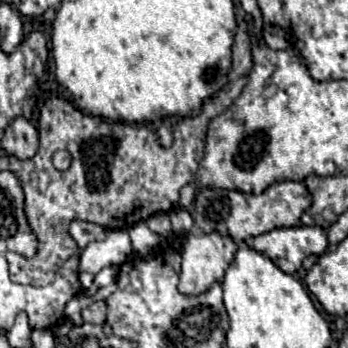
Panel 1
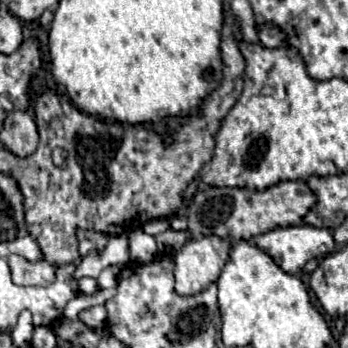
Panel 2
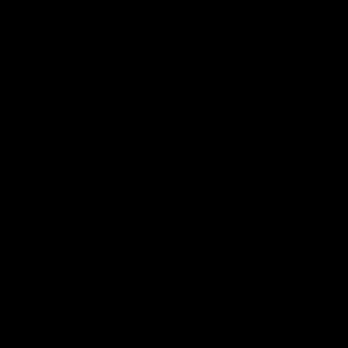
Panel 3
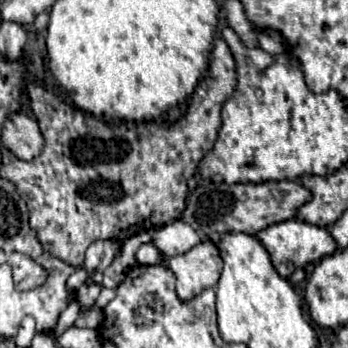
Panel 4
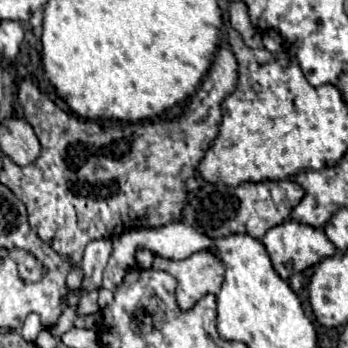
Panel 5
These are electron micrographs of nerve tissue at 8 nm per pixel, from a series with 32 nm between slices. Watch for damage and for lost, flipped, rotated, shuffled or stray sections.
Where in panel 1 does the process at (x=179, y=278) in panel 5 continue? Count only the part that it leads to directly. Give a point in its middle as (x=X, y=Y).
(x=205, y=258)

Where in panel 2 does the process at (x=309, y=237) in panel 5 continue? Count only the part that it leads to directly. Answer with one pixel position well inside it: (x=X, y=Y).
(x=291, y=247)

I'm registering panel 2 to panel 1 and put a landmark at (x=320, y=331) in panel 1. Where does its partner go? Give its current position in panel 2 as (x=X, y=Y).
(x=320, y=329)

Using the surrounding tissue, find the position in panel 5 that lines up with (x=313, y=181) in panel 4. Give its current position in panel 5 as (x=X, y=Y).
(x=312, y=177)

